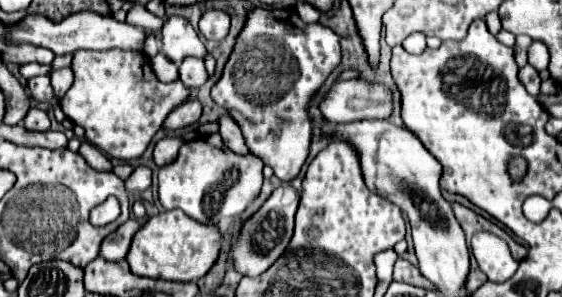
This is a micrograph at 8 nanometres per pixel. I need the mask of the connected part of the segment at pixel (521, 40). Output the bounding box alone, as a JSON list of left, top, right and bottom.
[515,36,533,68]

